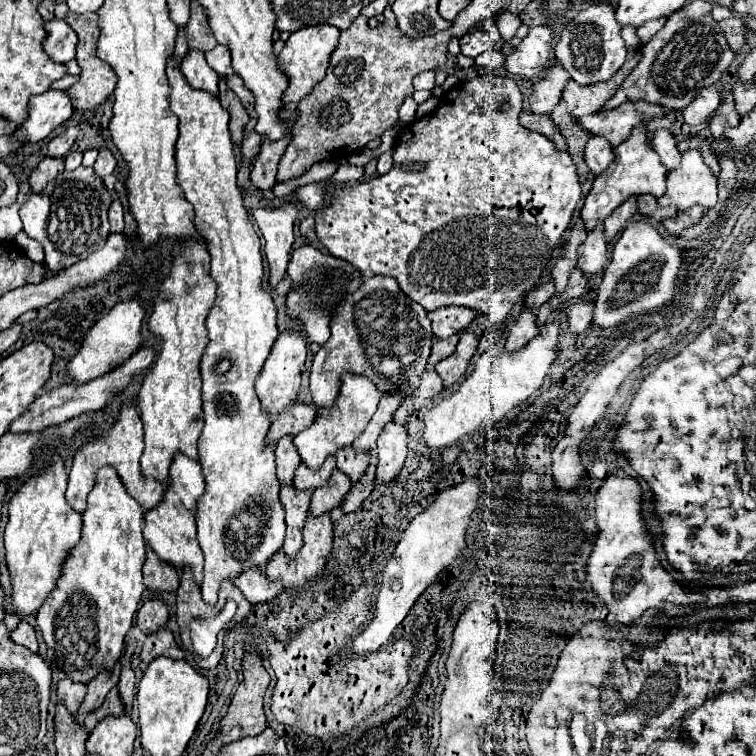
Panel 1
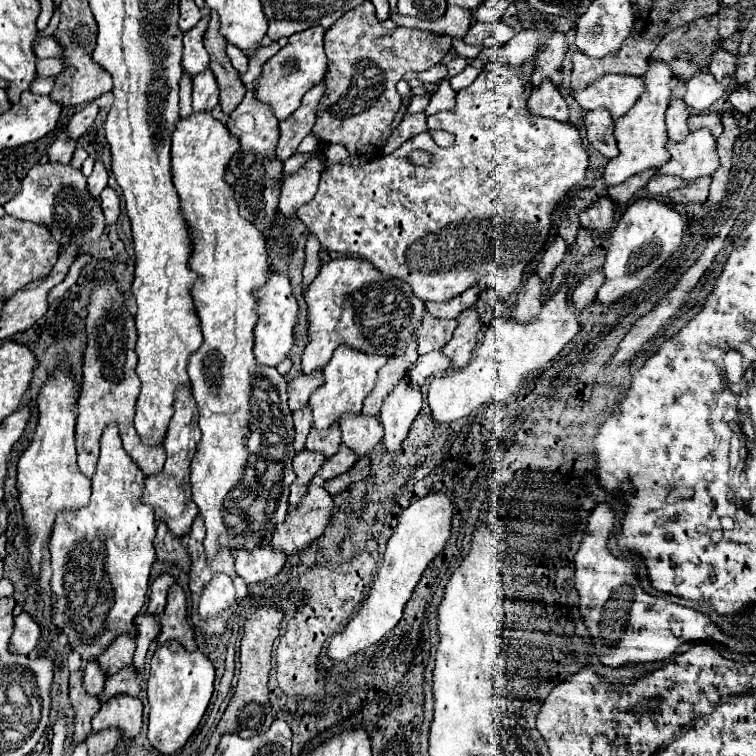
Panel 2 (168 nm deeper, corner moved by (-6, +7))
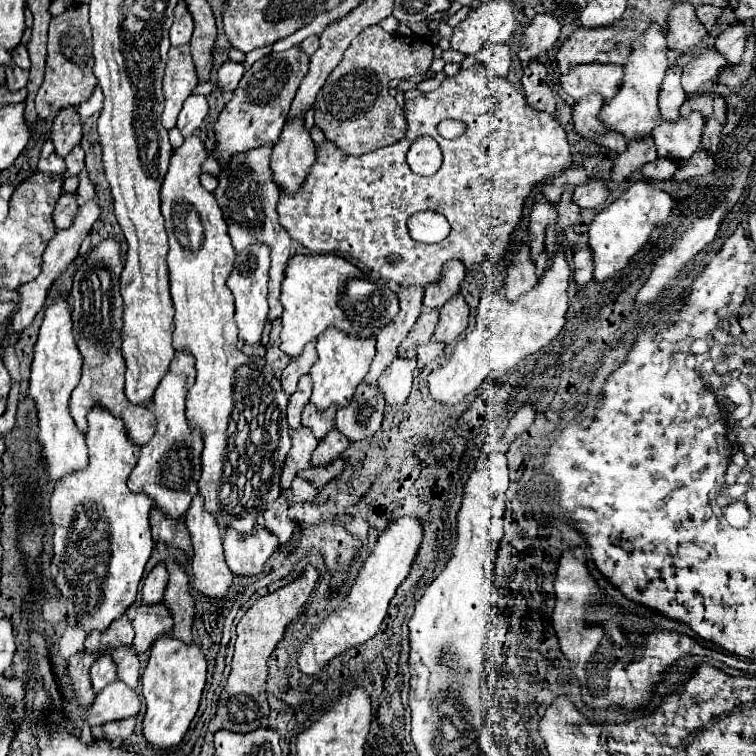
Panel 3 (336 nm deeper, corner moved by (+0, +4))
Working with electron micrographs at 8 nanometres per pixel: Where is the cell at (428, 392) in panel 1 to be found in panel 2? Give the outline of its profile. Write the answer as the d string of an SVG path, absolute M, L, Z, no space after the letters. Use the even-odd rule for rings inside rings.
M434 351L418 356L418 360L414 362L414 368L410 370L408 378L412 386L422 386L428 378L432 376L440 376L442 372L446 372L450 366L450 360L442 354L442 351Z

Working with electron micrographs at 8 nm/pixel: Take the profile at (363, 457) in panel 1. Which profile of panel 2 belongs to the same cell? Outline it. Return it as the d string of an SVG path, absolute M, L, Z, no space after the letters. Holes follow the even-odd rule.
M344 416L340 420L340 430L342 430L342 442L358 456L366 456L384 436L378 418L368 418L368 416Z

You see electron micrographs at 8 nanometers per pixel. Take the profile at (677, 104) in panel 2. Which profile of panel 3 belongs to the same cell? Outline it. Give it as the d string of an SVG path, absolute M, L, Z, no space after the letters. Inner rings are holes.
M672 65L668 71L666 71L666 77L660 85L660 93L658 93L658 107L660 107L660 113L664 119L668 121L674 121L678 119L680 115L680 105L684 103L686 99L686 93L680 85L680 73L682 69L678 65Z

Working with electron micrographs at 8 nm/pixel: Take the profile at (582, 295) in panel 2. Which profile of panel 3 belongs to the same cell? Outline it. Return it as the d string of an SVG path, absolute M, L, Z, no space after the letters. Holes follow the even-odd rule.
M584 247L572 253L572 271L574 271L574 279L578 285L586 285L592 279L592 271L594 271L594 257L592 257L592 249Z

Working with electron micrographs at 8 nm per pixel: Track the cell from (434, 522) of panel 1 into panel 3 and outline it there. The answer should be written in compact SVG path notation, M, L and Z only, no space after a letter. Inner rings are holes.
M400 517L396 519L386 531L378 537L370 557L358 571L358 577L350 585L348 595L342 603L312 631L308 641L302 645L298 653L298 669L302 675L316 675L332 657L342 653L348 647L362 645L364 641L372 639L380 623L386 617L386 609L390 599L394 597L398 585L408 577L410 565L418 553L422 541L422 525L414 517Z

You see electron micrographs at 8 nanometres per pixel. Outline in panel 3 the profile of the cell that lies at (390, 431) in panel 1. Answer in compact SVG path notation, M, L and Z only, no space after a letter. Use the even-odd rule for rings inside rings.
M396 357L378 377L378 387L382 389L386 403L390 407L402 405L412 389L412 371L416 369L416 359Z

